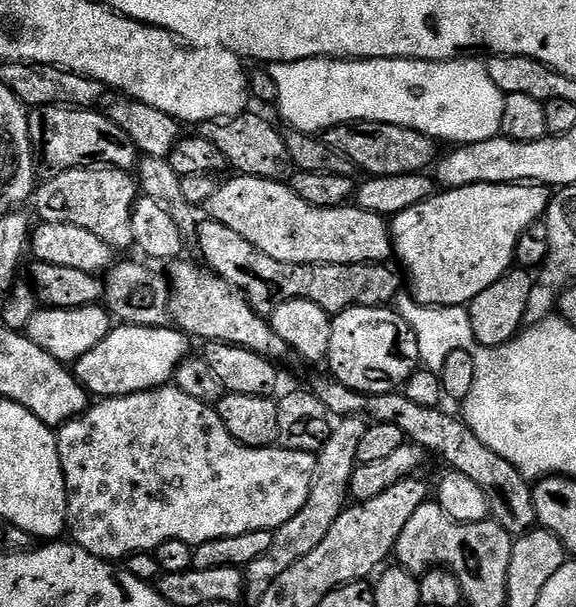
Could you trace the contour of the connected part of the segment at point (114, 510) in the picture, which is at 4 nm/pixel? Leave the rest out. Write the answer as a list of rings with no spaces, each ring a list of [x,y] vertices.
[[[173,384],[159,386],[156,390],[128,394],[122,398],[106,398],[98,401],[96,404],[90,405],[85,413],[77,418],[72,418],[71,421],[60,427],[56,431],[56,436],[59,460],[65,477],[67,504],[69,505],[68,533],[78,546],[82,546],[95,557],[106,560],[124,560],[130,558],[132,554],[156,551],[157,546],[169,538],[183,540],[187,545],[196,548],[207,540],[243,536],[243,532],[275,531],[283,524],[287,524],[287,520],[291,520],[295,516],[295,512],[299,512],[299,508],[303,508],[307,504],[307,496],[311,492],[313,479],[317,473],[317,454],[267,446],[242,446],[233,439],[231,432],[227,432],[223,420],[210,403],[191,400],[191,396],[187,396],[187,392],[177,389]]]

